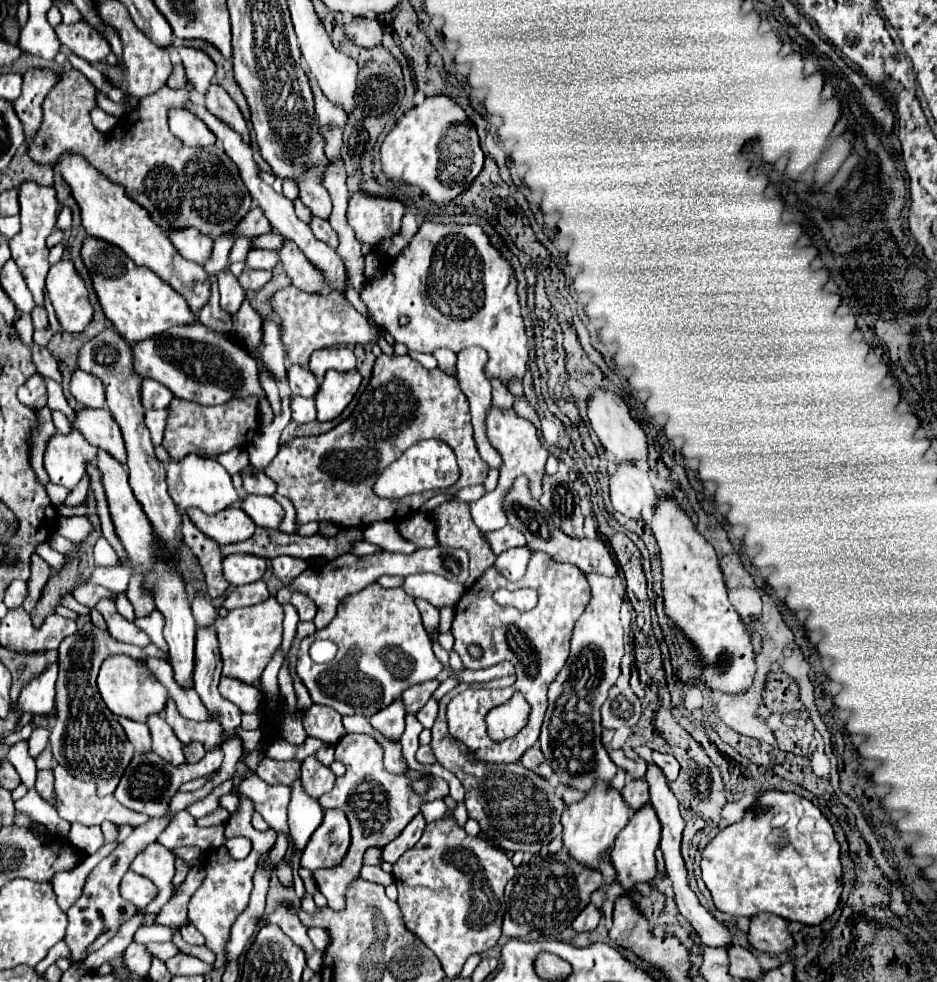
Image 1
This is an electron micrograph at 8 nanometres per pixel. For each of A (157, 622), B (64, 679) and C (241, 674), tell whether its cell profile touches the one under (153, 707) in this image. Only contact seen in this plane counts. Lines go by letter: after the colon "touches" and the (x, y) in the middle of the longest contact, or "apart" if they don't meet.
A: apart
B: touches (98, 674)
C: apart

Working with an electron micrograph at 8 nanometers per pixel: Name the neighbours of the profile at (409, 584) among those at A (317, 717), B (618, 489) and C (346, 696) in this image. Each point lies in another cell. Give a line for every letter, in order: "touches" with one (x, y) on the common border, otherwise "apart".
A: apart
B: apart
C: touches (407, 593)

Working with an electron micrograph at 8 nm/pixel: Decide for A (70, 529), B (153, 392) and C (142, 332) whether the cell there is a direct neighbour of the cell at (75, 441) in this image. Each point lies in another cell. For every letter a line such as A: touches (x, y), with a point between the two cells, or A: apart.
A: apart
B: apart
C: apart

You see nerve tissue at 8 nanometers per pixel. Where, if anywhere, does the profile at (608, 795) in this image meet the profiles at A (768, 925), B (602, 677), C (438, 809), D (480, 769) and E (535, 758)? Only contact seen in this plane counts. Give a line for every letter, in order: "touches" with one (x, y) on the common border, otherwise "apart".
A: apart
B: touches (594, 784)
C: apart
D: touches (560, 821)
E: apart

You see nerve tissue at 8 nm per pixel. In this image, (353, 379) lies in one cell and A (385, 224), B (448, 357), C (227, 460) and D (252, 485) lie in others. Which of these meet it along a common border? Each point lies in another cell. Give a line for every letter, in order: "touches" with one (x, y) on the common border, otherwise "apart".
A: apart
B: apart
C: apart
D: apart

